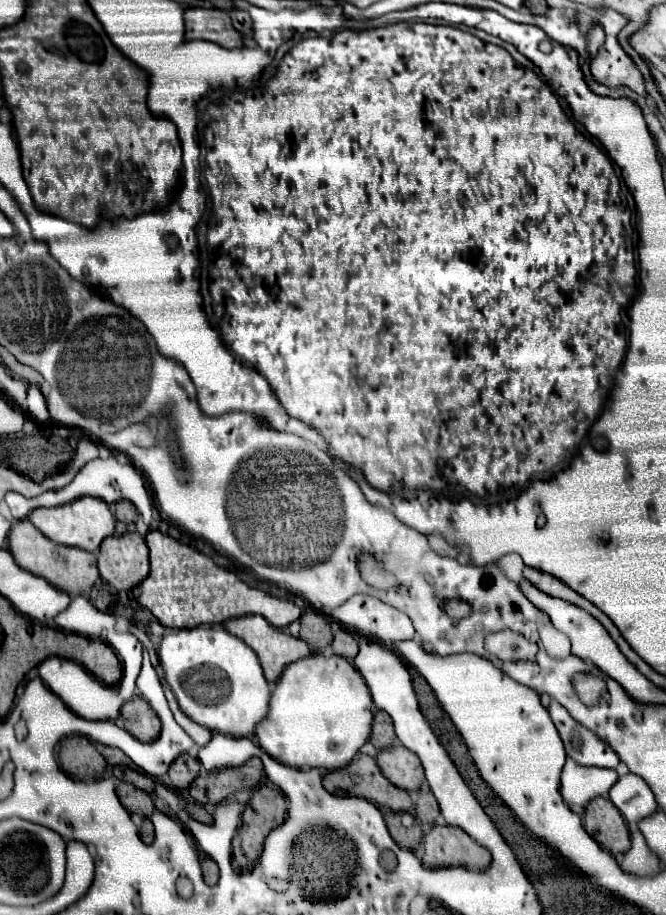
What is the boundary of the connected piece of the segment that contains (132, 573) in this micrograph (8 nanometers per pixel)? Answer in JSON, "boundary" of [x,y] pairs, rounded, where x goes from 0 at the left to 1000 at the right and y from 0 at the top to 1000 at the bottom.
{"boundary":[[[209,581],[158,588],[146,610],[152,632],[176,647],[197,645],[224,627],[224,599]]]}

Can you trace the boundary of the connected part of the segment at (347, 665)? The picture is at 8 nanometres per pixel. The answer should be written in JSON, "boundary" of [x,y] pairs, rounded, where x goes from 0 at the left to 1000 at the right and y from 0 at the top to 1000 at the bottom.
{"boundary":[[[467,715],[449,723],[437,723],[431,732],[425,732],[425,741],[413,748],[404,765],[401,783],[386,791],[383,804],[389,815],[407,824],[422,835],[440,839],[485,839],[506,842],[521,837],[539,817],[551,811],[560,787],[560,767],[545,745],[545,739],[533,732],[533,728],[506,715],[488,719],[485,715]]]}

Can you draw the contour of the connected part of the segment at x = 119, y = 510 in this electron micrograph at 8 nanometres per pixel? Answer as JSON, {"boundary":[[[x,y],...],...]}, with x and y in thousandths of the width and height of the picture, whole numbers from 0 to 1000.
{"boundary":[[[179,546],[179,549],[173,551],[173,564],[176,564],[176,568],[182,568],[182,570],[188,570],[188,573],[197,573],[197,570],[206,568],[209,560],[206,560],[206,555],[203,555],[197,549]]]}

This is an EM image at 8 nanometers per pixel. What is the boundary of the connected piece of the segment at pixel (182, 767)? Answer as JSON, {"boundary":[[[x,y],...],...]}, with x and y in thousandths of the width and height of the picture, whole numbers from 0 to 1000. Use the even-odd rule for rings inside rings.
{"boundary":[[[272,824],[254,837],[254,850],[257,850],[260,859],[269,863],[281,861],[296,850],[299,844],[302,844],[302,833],[284,824]]]}

